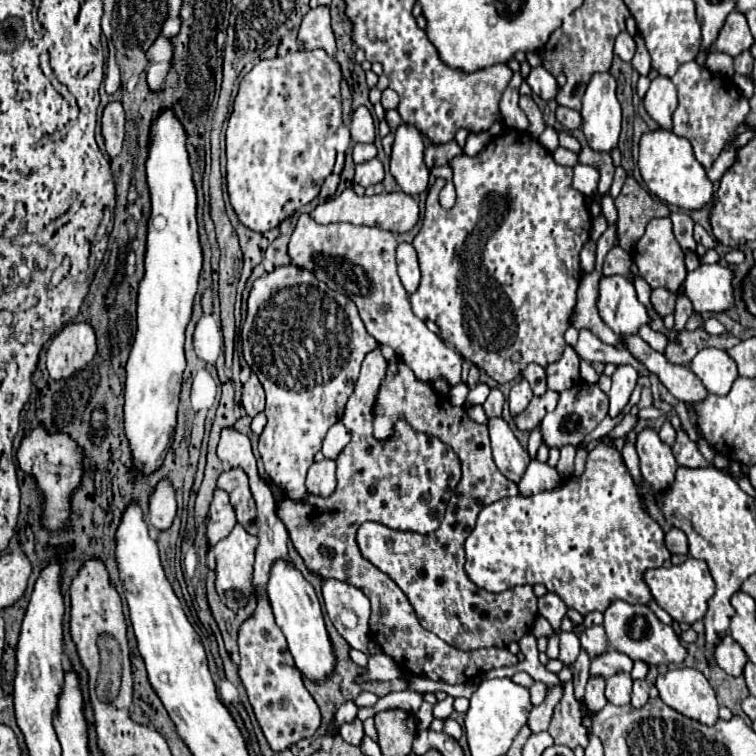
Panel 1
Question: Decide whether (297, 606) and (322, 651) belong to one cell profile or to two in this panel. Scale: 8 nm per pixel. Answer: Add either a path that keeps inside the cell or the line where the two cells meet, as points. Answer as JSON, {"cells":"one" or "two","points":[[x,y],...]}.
{"cells":"one","points":[[311,627]]}

